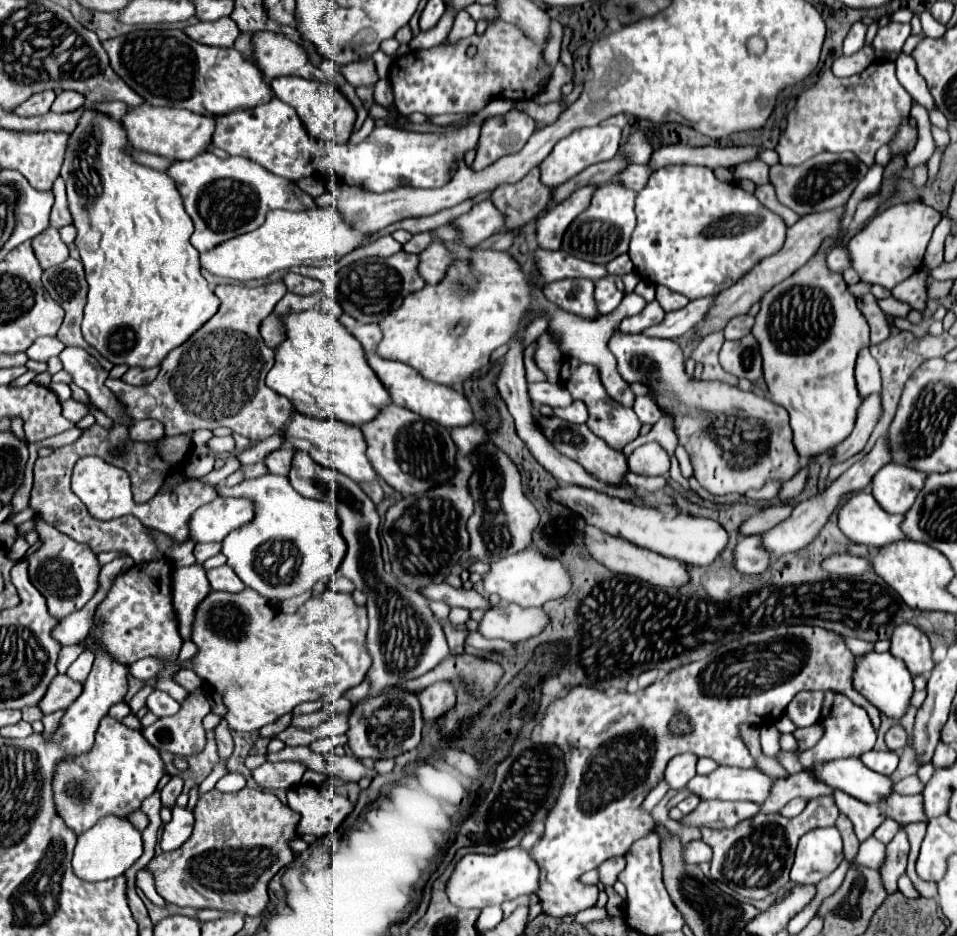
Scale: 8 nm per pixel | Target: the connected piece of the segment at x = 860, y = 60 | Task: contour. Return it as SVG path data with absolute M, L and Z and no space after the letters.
M862 47L858 53L850 57L840 57L832 65L832 73L836 77L850 77L856 73L862 73L870 63L874 61L874 51L872 47Z

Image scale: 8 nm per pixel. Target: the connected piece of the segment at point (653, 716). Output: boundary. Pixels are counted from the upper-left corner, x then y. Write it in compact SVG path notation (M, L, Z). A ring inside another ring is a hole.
M780 625L776 629L764 629L760 633L750 633L748 637L742 637L738 641L732 641L728 645L724 645L720 649L720 653L712 653L708 655L706 659L702 661L696 661L696 663L690 663L690 665L682 665L678 669L674 669L662 683L652 683L650 687L638 691L638 693L614 693L612 697L608 697L606 693L600 693L596 689L590 689L590 687L574 687L564 699L558 699L554 701L550 707L548 707L548 713L546 717L542 719L542 723L538 727L534 727L532 731L532 741L534 743L554 743L558 745L562 751L564 751L564 761L566 761L566 767L568 767L568 775L566 775L566 781L562 785L562 793L556 801L556 807L550 809L548 817L546 817L546 829L544 829L544 835L542 839L532 847L532 857L538 861L540 865L540 891L536 893L542 901L542 907L544 907L544 913L552 915L552 917L564 917L566 915L574 915L580 911L580 909L586 909L586 907L592 907L598 899L598 887L594 885L582 885L578 881L578 877L586 871L592 871L596 869L602 861L610 859L610 857L620 857L624 855L630 845L642 837L646 837L652 829L654 829L654 821L650 817L650 813L642 813L640 811L640 803L644 801L644 793L650 791L652 787L658 785L658 781L662 781L664 777L664 769L668 765L668 761L674 757L674 755L680 755L680 753L694 753L696 757L710 757L714 759L718 765L730 765L730 767L742 767L742 769L748 769L748 767L756 767L756 761L754 757L750 755L748 747L744 745L742 737L740 737L740 725L748 723L748 725L772 725L774 719L780 719L788 707L788 703L794 699L794 695L798 691L812 691L812 689L820 689L820 691L826 691L826 689L832 689L832 691L838 691L842 695L846 695L850 701L854 701L856 705L864 707L872 719L872 725L878 729L880 727L880 711L864 697L860 695L854 685L852 685L852 675L854 675L854 669L856 669L856 655L852 655L852 651L846 647L846 637L844 635L838 635L838 633L832 633L828 629L820 629L820 627L810 627L810 625L794 625L794 627L788 627L788 625ZM682 713L684 717L688 717L688 723L690 723L690 731L688 733L682 733L682 735L676 735L670 731L670 719L674 715Z

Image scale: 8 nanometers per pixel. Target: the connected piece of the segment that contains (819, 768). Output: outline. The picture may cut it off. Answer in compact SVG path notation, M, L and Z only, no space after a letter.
M836 759L828 765L816 765L814 775L864 803L878 803L892 795L894 781L868 769L860 759Z

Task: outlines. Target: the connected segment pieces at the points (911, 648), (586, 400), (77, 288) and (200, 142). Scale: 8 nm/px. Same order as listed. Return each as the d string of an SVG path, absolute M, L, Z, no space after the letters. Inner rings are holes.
M912 623L898 625L892 631L892 647L890 653L898 659L902 659L912 675L924 675L930 673L934 667L932 659L932 647L922 629L918 629Z
M572 357L572 359L566 359L566 361L562 363L560 383L570 391L570 395L572 395L574 399L580 399L580 401L588 407L588 413L590 413L590 417L588 417L588 421L586 421L588 429L592 429L592 433L596 433L600 439L604 439L612 449L618 449L618 451L620 451L626 443L630 443L630 441L634 441L634 439L638 437L640 427L642 427L640 419L636 417L636 413L634 413L630 407L616 405L616 403L608 397L608 393L606 393L602 381L600 381L600 373L596 371L596 365L588 365L588 363L576 361L574 357Z
M66 259L64 263L46 269L46 271L42 273L42 285L44 285L44 289L50 293L50 297L52 297L54 301L58 301L60 307L66 311L64 323L60 325L56 337L58 337L66 347L82 347L82 349L86 349L94 359L98 359L98 363L100 363L106 371L110 371L110 369L112 369L112 363L110 363L106 357L102 357L96 349L92 349L92 345L88 345L88 343L84 341L82 333L80 333L82 309L84 309L84 305L86 305L86 291L88 291L88 285L86 285L86 279L84 279L84 267L82 267L82 263L76 261L76 259Z
M148 103L128 109L128 113L122 117L122 123L128 129L128 139L134 149L162 155L174 161L198 157L206 145L210 145L216 127L214 117L200 117L196 113L188 113L188 109L160 109Z

